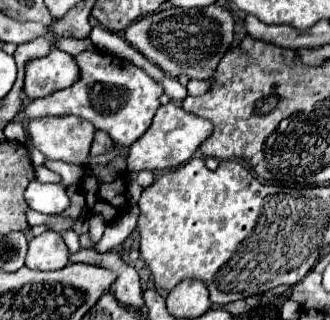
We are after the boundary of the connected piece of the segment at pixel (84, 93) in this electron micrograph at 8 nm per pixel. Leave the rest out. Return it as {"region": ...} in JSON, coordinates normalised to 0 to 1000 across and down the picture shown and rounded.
{"region":[[[255,159],[230,178],[230,191],[248,228],[242,253],[206,278],[97,316],[73,341],[79,372],[109,372],[127,359],[230,359],[267,372],[291,403],[315,403],[352,453],[388,466],[461,384],[479,341],[479,303],[491,297],[485,272],[424,209],[309,159]]]}

